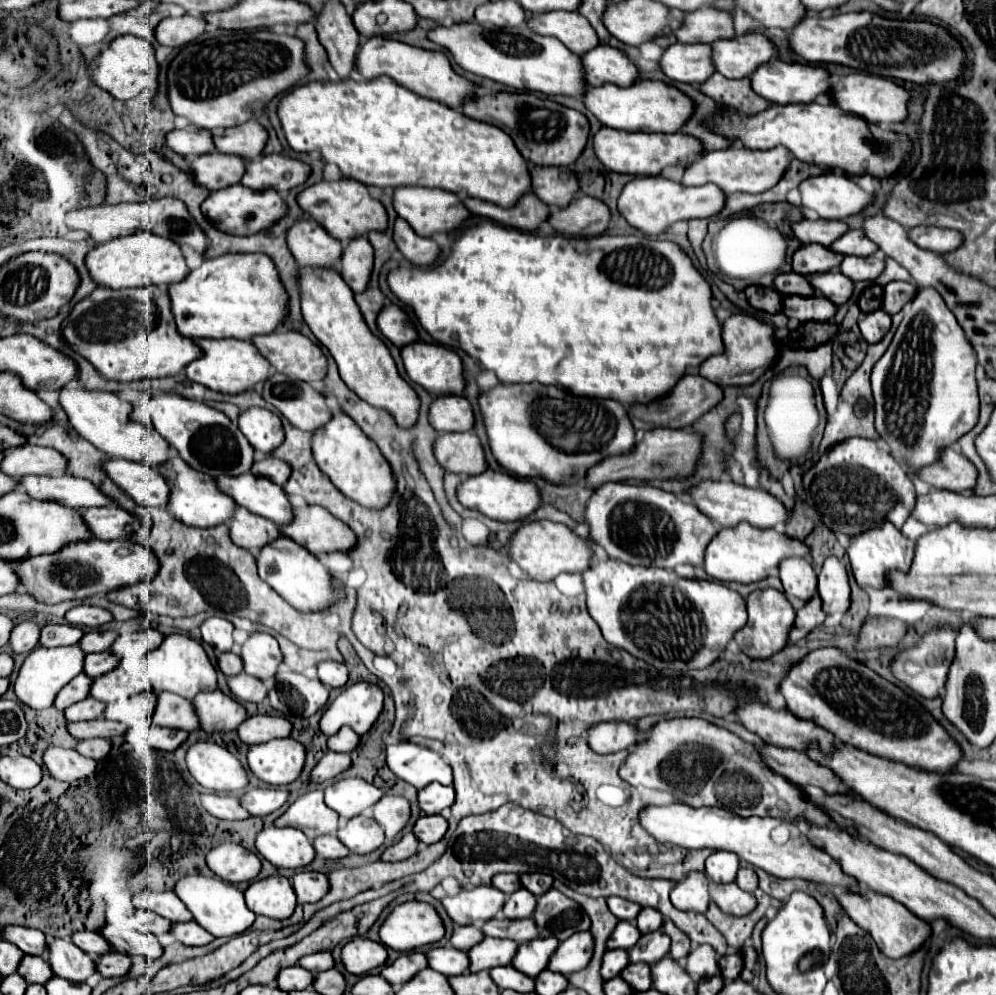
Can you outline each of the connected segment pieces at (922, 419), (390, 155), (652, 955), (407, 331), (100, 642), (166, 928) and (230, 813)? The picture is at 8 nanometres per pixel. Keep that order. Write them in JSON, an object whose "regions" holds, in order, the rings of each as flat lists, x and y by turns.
{"regions":[[[919,288,915,300,905,308,905,316,889,344,887,352,879,358,871,372,871,390,875,400,875,430,887,442,891,456,903,464,911,478,917,470,931,466,945,446,955,444,965,436,979,418,979,396,975,382,977,358,973,346,967,342,963,328,947,308,941,294,933,288]],[[387,76,367,82,355,82,349,78,339,82,309,82,305,86,297,86,281,100,279,118,293,150,319,150,325,162,337,164,347,178,355,178,365,186,443,188,455,194,487,200,503,208,513,206,517,198,531,192,527,160,519,154,509,134,497,126,471,120,441,102,417,96]],[[655,930,653,934,643,934,639,942,629,950,631,962,647,962,655,964,669,954,669,936,663,930]],[[389,304,381,310,381,314,377,318,377,326,379,326,381,334,387,336,399,348,419,340,419,334,415,330,409,314,397,304]],[[93,630,93,632,87,632,79,646,83,648,85,654,89,652,105,652,111,648,111,644,117,640,117,632,115,630]],[[151,914,151,920,149,920,149,930,153,932,153,934,165,934,165,932,171,932,171,922,167,920,167,918,161,918,161,916,157,916,157,914]],[[203,794,201,802,209,814,223,820,247,820,251,814,241,806,239,798,235,796,215,796,215,794]]]}

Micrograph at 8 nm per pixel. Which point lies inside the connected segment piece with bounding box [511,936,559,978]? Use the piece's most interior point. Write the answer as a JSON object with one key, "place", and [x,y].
{"place":[532,957]}

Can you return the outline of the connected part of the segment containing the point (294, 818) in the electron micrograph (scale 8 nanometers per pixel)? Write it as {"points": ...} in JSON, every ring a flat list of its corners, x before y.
{"points":[[315,790,297,798,297,802,293,802,287,812,275,820,275,826,297,828,309,840,313,840,325,834,337,834,339,816,325,806,323,792]]}

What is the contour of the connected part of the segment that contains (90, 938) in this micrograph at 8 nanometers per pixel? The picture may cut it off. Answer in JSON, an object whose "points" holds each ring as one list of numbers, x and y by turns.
{"points":[[87,930,75,932,75,934,71,936,71,940,73,940,83,952,87,952,87,954,93,956,93,958,99,958,101,954,107,954,107,952,111,950,111,944,103,938,101,932,87,932]]}

